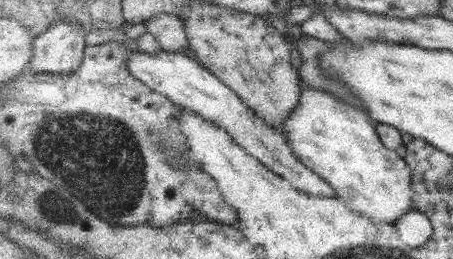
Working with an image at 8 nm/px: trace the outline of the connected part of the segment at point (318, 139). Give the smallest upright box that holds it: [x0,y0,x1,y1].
[284,24,416,225]

